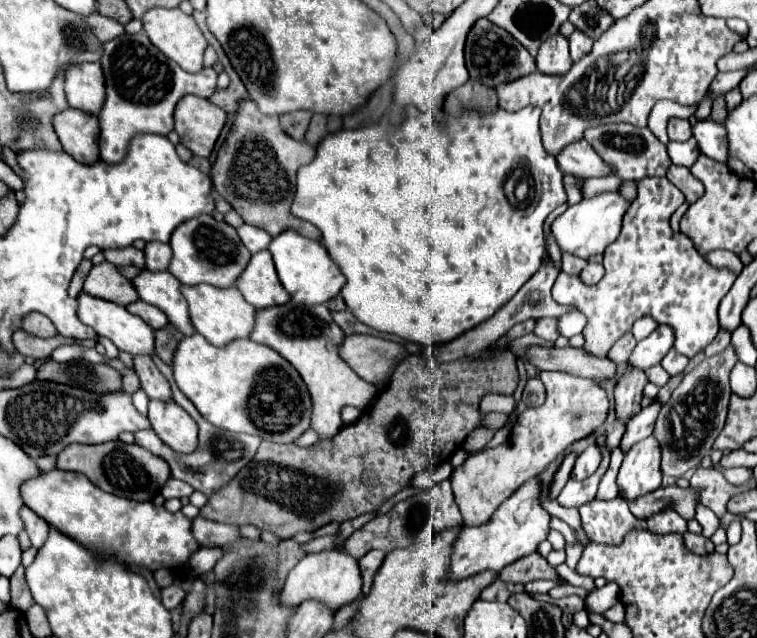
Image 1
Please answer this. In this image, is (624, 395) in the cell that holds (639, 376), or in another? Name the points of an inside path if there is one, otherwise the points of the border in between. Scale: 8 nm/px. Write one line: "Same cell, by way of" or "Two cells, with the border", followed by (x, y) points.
Same cell, by way of (626, 395)

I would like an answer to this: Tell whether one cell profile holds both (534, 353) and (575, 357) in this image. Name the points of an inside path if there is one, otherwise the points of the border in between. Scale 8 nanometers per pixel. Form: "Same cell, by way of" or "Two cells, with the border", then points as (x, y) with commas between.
Same cell, by way of (552, 361)

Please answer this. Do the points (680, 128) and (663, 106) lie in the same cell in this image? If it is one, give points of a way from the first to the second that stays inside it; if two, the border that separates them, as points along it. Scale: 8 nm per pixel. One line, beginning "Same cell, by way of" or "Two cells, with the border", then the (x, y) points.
Two cells, with the border (670, 141), (669, 134), (667, 132), (669, 120), (671, 118), (689, 119)

